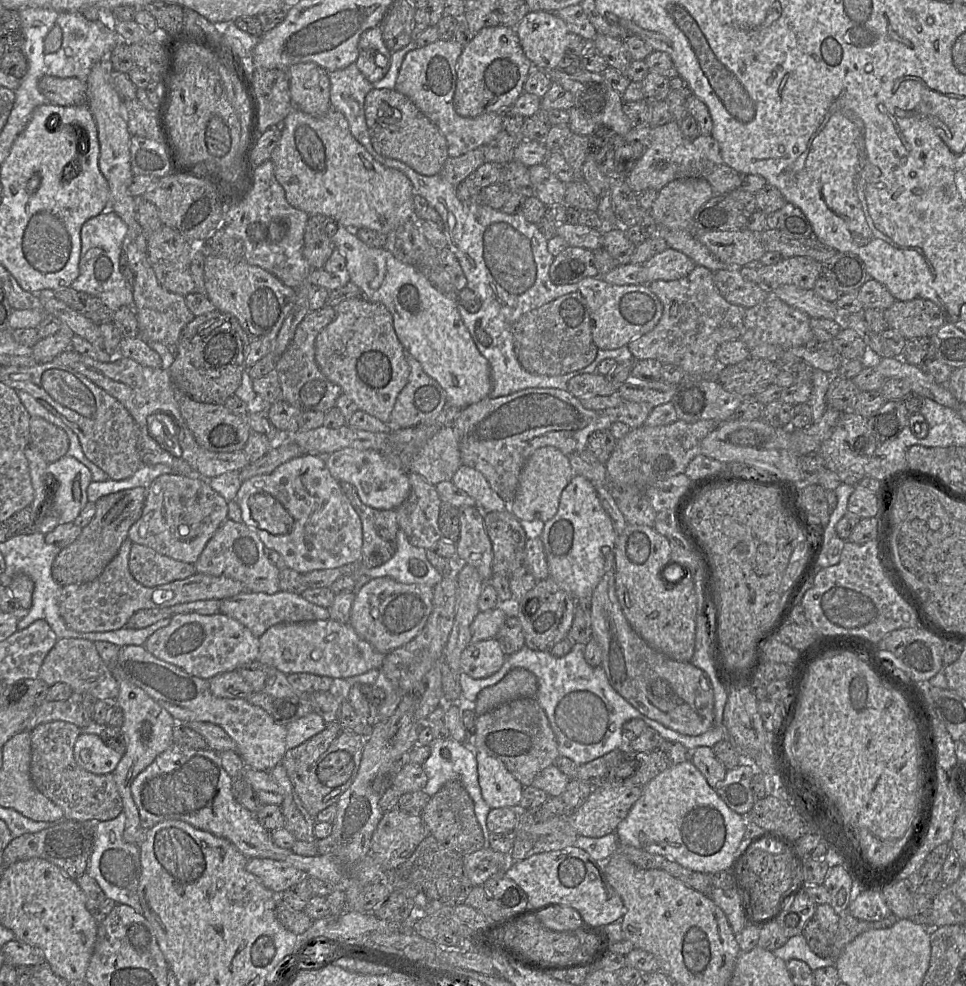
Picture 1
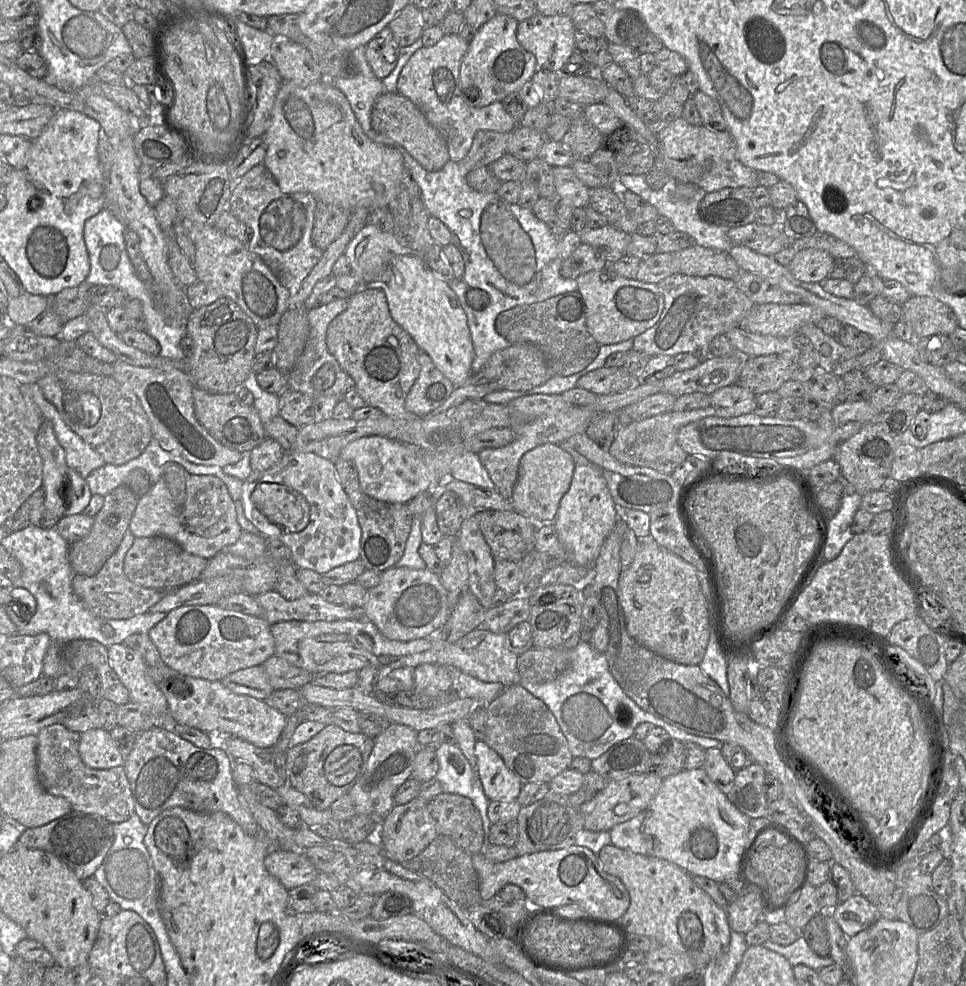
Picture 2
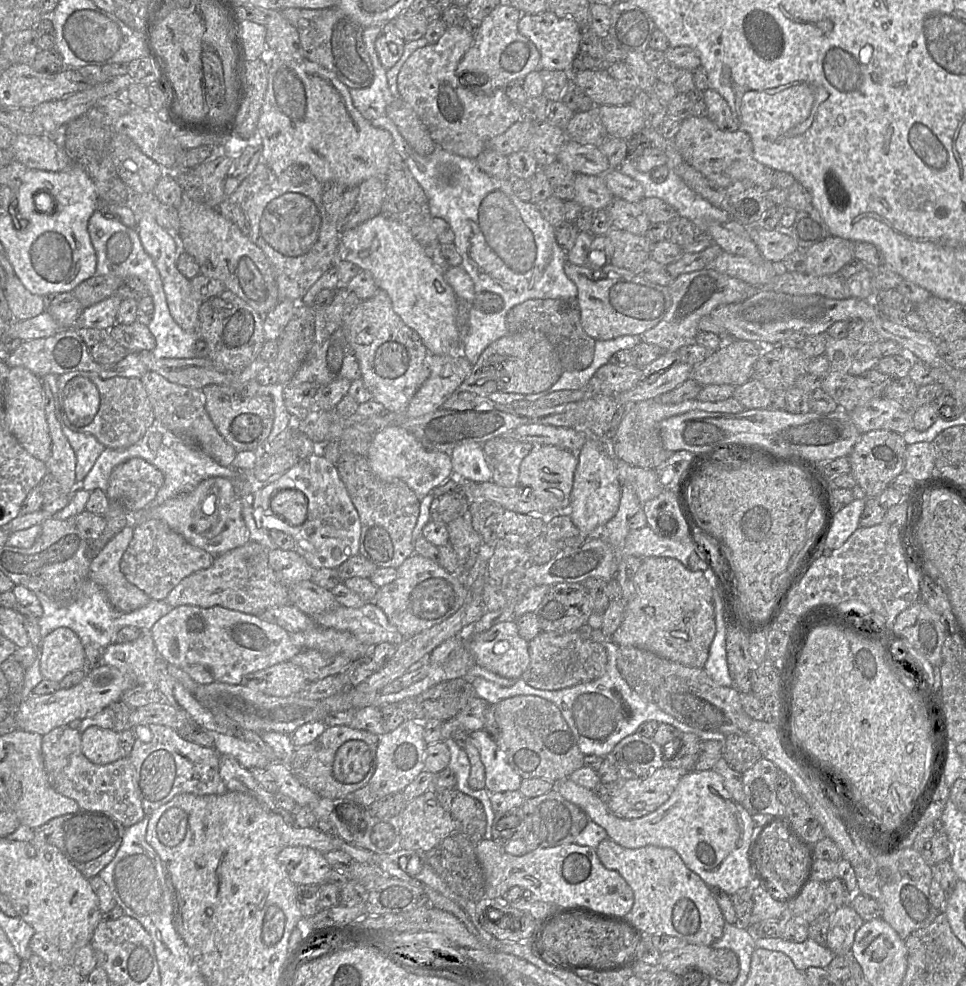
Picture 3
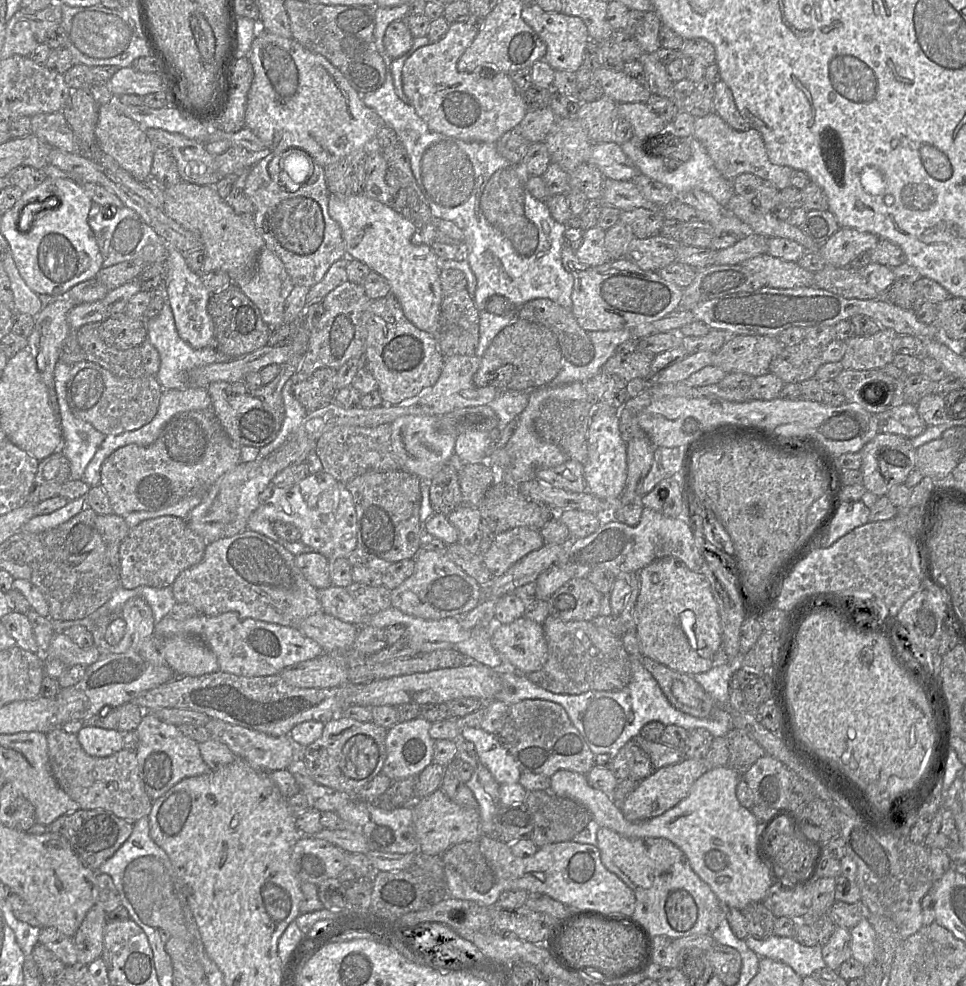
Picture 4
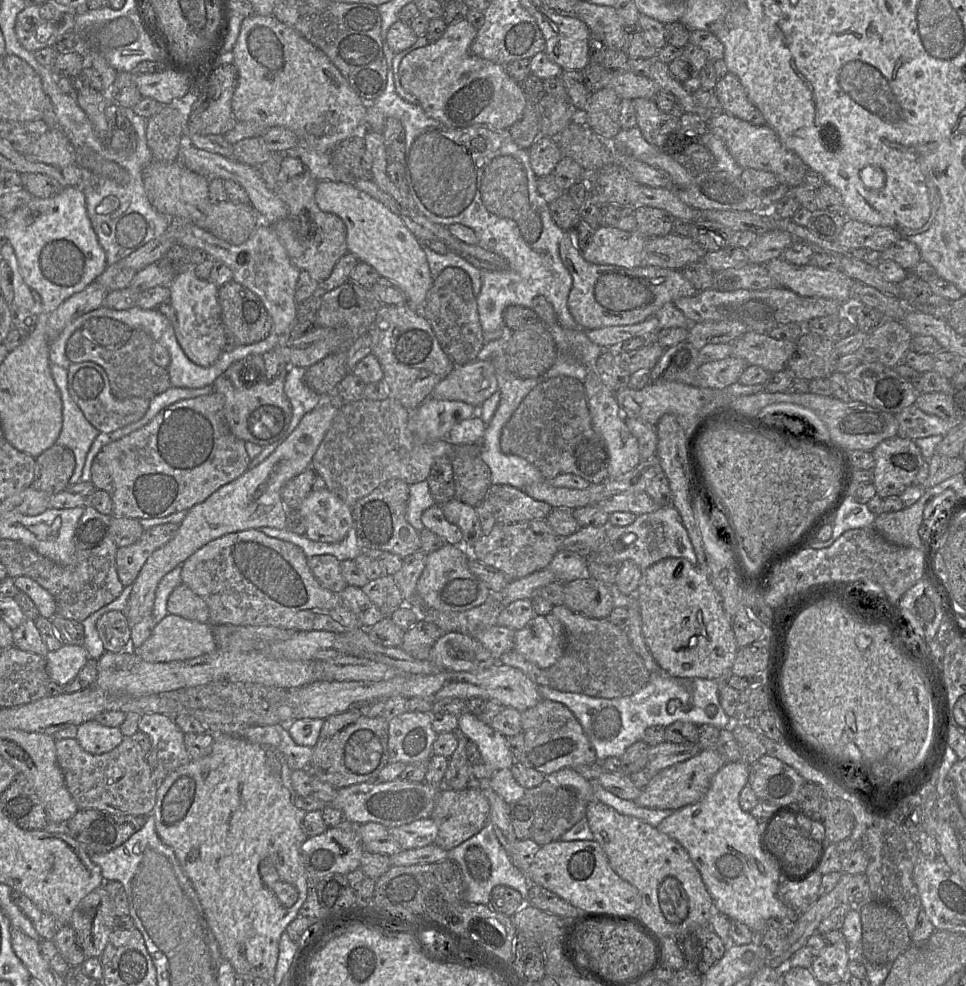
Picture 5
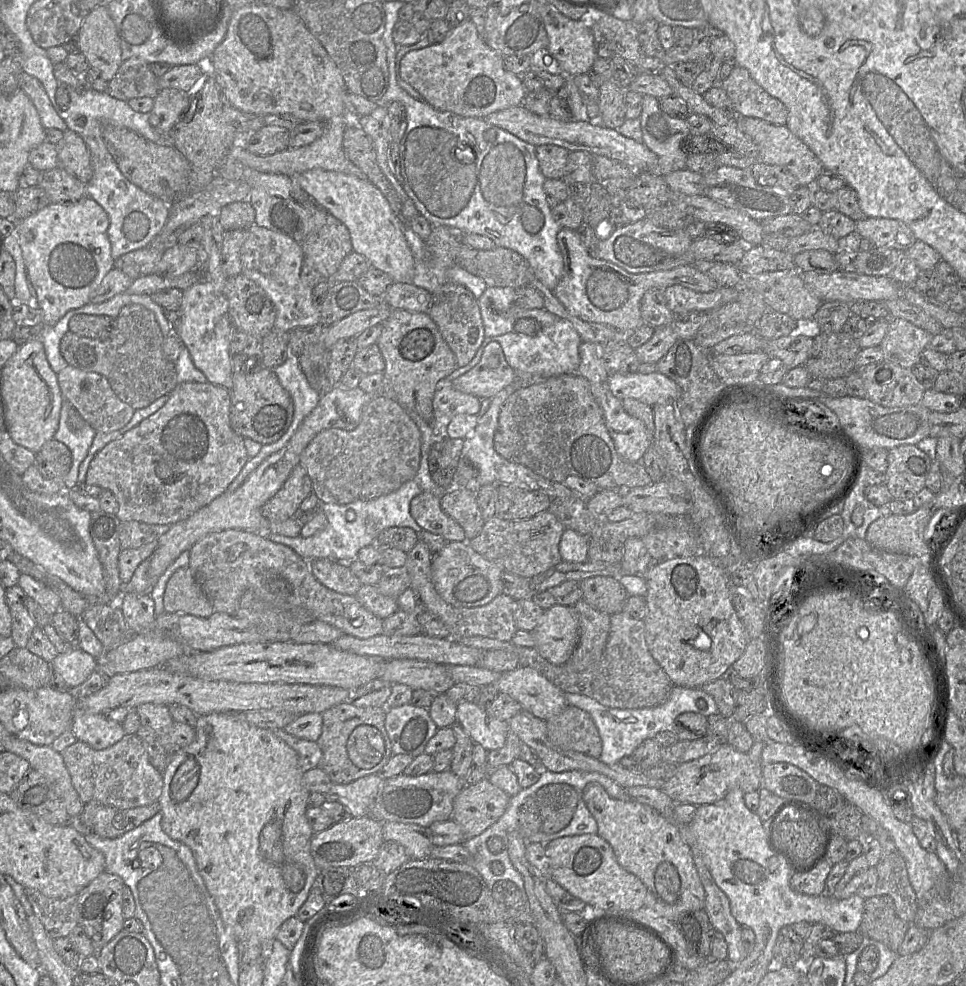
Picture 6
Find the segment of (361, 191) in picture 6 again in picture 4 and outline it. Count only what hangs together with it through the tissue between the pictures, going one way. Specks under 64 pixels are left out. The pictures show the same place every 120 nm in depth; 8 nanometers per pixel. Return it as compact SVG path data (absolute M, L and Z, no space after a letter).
M362 193L350 196L329 194L328 213L341 228L345 244L345 255L363 262L371 270L383 276L390 285L391 294L399 301L406 318L420 330L436 336L442 298L439 259L432 251L431 246L412 243L412 237L418 231L417 227L389 206Z

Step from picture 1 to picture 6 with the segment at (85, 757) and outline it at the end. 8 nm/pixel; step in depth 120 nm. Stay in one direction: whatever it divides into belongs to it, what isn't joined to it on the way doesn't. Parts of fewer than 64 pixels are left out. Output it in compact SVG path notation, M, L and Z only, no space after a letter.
M75 709L71 730L77 740L95 750L109 748L125 735L122 724L107 718L105 714L91 714Z

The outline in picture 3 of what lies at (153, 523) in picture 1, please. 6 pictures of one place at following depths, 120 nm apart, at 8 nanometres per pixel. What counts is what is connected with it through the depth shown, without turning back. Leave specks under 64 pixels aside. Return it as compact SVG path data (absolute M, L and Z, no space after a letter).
M216 477L202 481L189 492L130 515L133 525L141 520L162 520L187 542L217 557L250 541L249 530L242 517L243 507L244 501L234 483L227 478Z

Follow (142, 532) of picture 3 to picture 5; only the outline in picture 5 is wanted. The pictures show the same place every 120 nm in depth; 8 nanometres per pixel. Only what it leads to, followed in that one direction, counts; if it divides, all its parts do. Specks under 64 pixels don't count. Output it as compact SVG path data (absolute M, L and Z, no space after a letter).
M161 524L144 530L133 544L116 552L116 570L122 585L132 586L150 555L176 534L179 524Z

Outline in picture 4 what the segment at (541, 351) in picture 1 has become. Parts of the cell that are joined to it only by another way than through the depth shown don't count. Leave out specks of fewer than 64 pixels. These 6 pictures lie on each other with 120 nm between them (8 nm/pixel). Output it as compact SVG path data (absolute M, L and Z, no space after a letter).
M537 298L523 304L517 319L541 324L556 336L562 358L577 366L588 364L593 358L593 345L576 321L572 310L551 299Z

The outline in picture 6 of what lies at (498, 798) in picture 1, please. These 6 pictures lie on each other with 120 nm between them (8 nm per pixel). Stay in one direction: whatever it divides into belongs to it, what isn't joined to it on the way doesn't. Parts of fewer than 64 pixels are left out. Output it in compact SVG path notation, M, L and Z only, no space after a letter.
M461 701L457 706L457 721L475 743L487 751L500 749L507 740L508 721L488 716L486 709L477 703Z

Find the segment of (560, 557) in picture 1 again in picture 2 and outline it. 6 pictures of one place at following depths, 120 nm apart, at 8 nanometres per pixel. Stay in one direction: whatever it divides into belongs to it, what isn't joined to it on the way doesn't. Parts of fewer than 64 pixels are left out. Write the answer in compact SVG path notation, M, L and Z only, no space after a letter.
M576 463L570 487L560 500L553 521L558 539L568 554L568 561L577 566L593 567L604 540L613 531L619 518L620 510L611 497L607 482L601 471L591 464Z

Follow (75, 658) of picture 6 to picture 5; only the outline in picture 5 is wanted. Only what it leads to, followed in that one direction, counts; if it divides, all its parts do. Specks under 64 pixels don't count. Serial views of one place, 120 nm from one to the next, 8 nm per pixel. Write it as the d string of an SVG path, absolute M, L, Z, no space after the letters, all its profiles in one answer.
M63 644L45 656L50 679L61 686L70 683L88 660L86 649L81 645Z

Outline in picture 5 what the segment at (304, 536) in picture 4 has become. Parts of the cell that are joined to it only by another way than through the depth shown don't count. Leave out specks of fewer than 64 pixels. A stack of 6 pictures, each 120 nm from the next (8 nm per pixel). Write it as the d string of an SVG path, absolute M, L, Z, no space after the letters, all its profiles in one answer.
M326 487L310 491L296 510L305 520L304 535L316 542L340 542L354 523L353 508Z

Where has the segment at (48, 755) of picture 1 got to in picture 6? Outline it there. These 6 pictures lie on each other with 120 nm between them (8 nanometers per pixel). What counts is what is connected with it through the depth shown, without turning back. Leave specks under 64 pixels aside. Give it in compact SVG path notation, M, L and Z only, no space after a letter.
M125 734L116 744L103 750L95 750L77 740L60 754L84 804L98 801L118 809L131 809L151 805L162 794L162 772L151 764L147 749L136 734Z

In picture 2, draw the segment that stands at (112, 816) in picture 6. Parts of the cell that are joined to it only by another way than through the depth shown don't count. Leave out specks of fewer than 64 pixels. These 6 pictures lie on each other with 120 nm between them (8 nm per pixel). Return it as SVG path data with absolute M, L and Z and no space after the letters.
M70 813L37 828L26 829L14 848L38 849L56 856L81 880L92 877L114 842L113 824L96 814Z

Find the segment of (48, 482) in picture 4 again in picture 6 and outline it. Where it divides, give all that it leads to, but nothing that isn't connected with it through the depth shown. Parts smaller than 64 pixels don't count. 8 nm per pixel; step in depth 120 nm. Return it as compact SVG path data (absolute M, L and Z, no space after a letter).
M54 438L36 453L35 465L46 479L64 480L72 464L70 450Z

